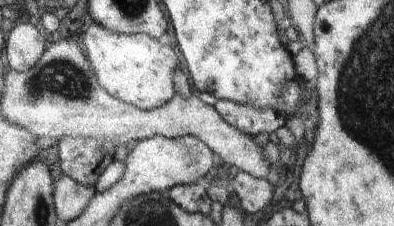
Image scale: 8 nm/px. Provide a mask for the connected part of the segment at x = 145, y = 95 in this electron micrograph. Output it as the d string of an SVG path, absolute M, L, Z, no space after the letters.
M93 23L82 40L99 82L111 96L144 111L161 108L175 98L175 70L181 64L175 50L165 40L147 33L115 34L101 24Z

